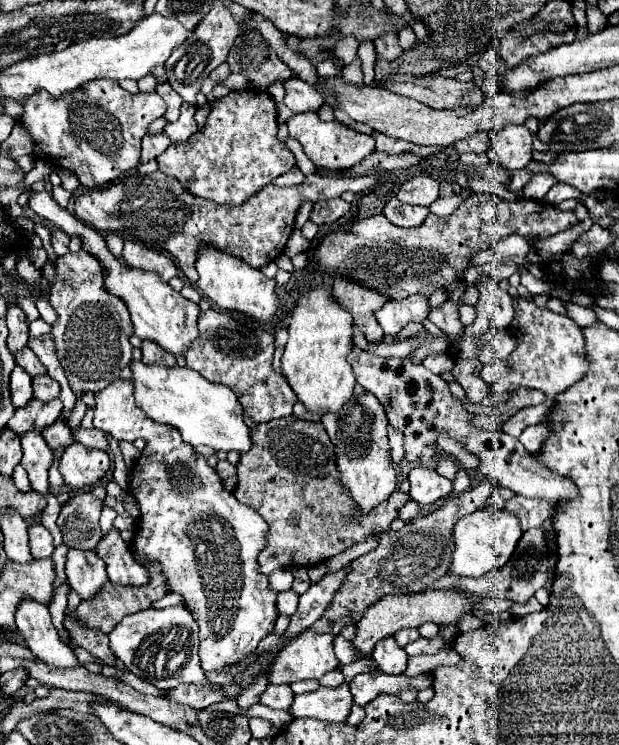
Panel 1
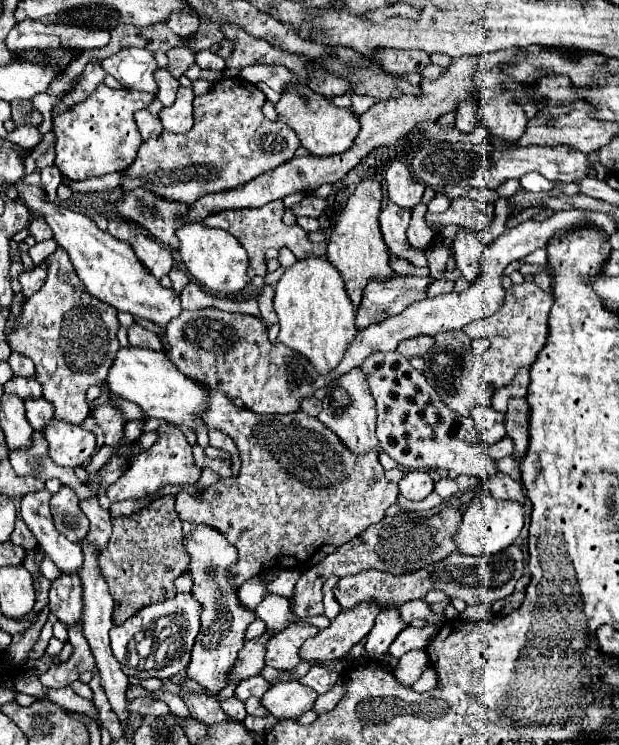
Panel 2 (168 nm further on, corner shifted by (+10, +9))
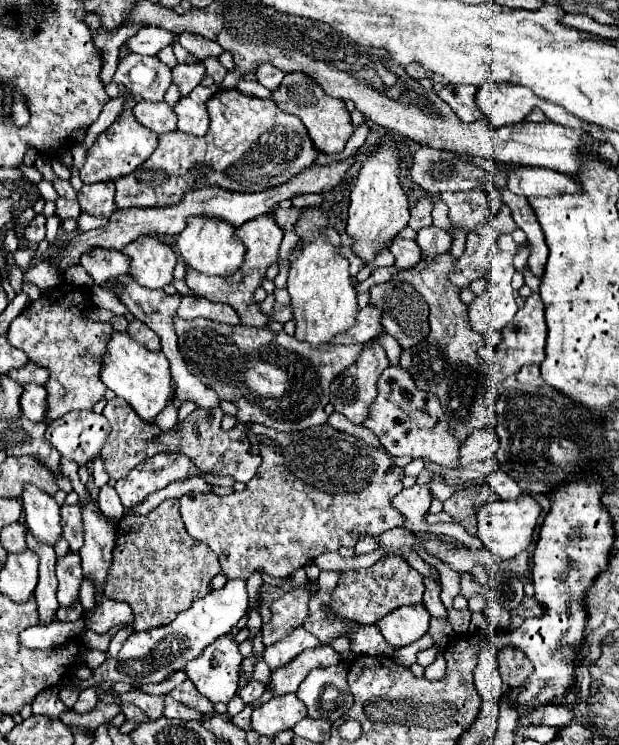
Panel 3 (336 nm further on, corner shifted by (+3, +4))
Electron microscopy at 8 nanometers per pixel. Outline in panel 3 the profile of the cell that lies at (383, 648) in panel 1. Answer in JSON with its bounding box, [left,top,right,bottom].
[376,604,430,648]

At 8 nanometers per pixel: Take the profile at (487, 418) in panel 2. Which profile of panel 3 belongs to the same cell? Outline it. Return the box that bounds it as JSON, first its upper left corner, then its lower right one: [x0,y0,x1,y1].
[460,430,498,466]

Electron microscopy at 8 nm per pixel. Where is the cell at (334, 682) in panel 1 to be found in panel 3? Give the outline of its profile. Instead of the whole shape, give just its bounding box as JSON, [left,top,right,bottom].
[296,664,354,720]

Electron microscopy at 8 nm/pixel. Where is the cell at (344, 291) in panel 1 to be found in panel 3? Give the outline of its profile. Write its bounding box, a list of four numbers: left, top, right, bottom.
[348,146,410,260]

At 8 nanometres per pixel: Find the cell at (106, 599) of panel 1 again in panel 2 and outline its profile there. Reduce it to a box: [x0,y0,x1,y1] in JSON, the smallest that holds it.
[99,497,189,625]

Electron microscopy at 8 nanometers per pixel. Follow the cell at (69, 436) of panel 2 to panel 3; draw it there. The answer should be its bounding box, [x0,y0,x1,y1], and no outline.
[46,410,110,466]

